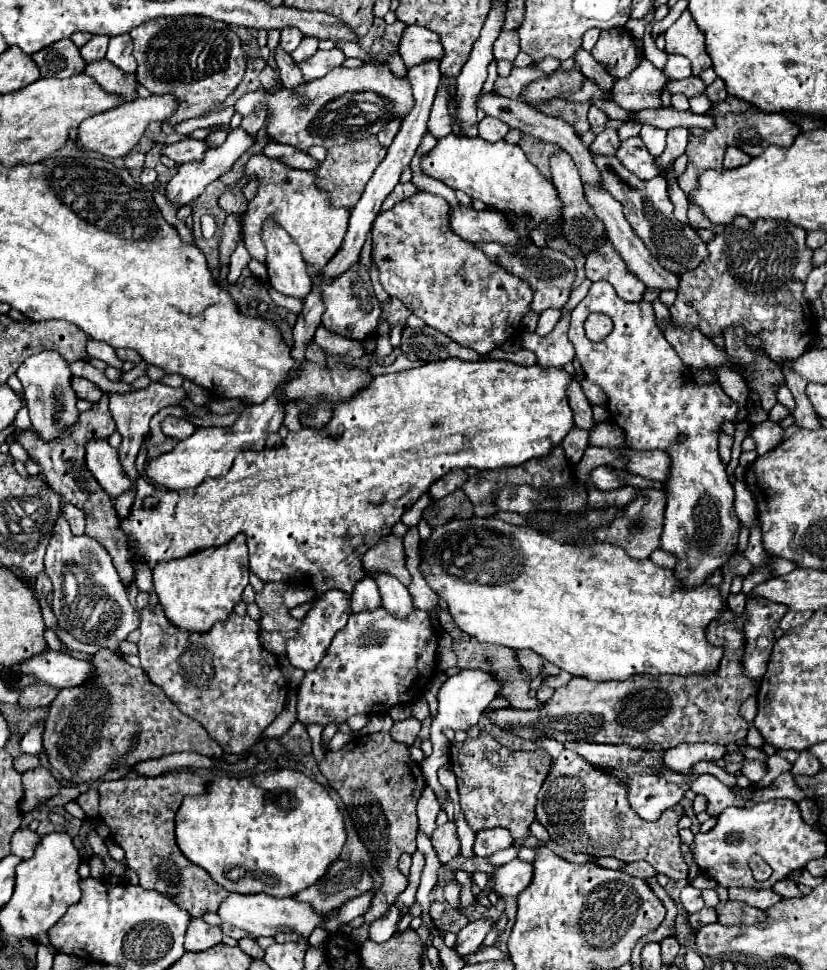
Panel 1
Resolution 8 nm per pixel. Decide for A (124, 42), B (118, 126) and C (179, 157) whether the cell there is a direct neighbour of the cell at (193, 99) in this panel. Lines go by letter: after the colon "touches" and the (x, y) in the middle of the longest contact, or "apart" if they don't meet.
A: touches (132, 52)
B: touches (171, 96)
C: apart

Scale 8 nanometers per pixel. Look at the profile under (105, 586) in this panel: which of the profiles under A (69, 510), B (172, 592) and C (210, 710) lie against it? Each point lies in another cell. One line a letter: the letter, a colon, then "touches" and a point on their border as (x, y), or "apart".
A: touches (68, 523)
B: apart
C: touches (138, 619)

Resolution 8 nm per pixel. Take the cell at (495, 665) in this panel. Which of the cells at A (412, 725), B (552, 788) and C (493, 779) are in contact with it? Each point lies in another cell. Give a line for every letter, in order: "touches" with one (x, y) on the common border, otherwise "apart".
A: apart
B: apart
C: apart

